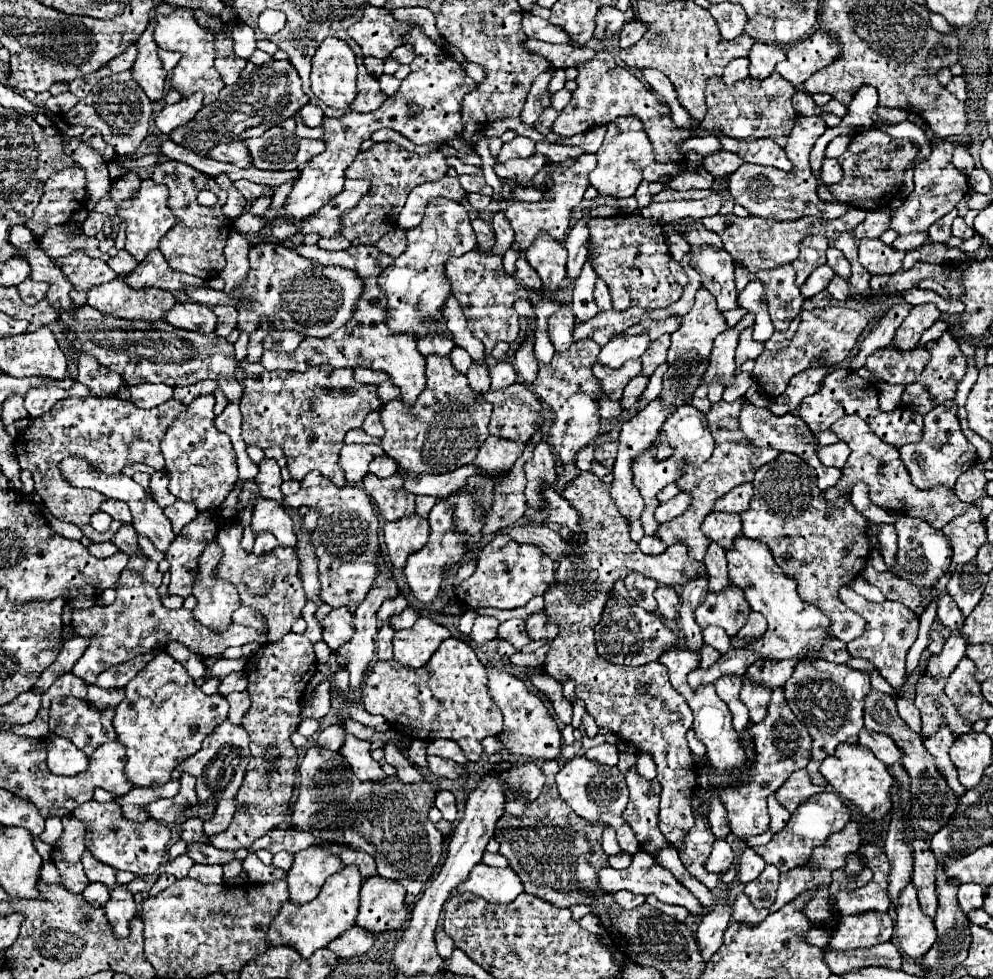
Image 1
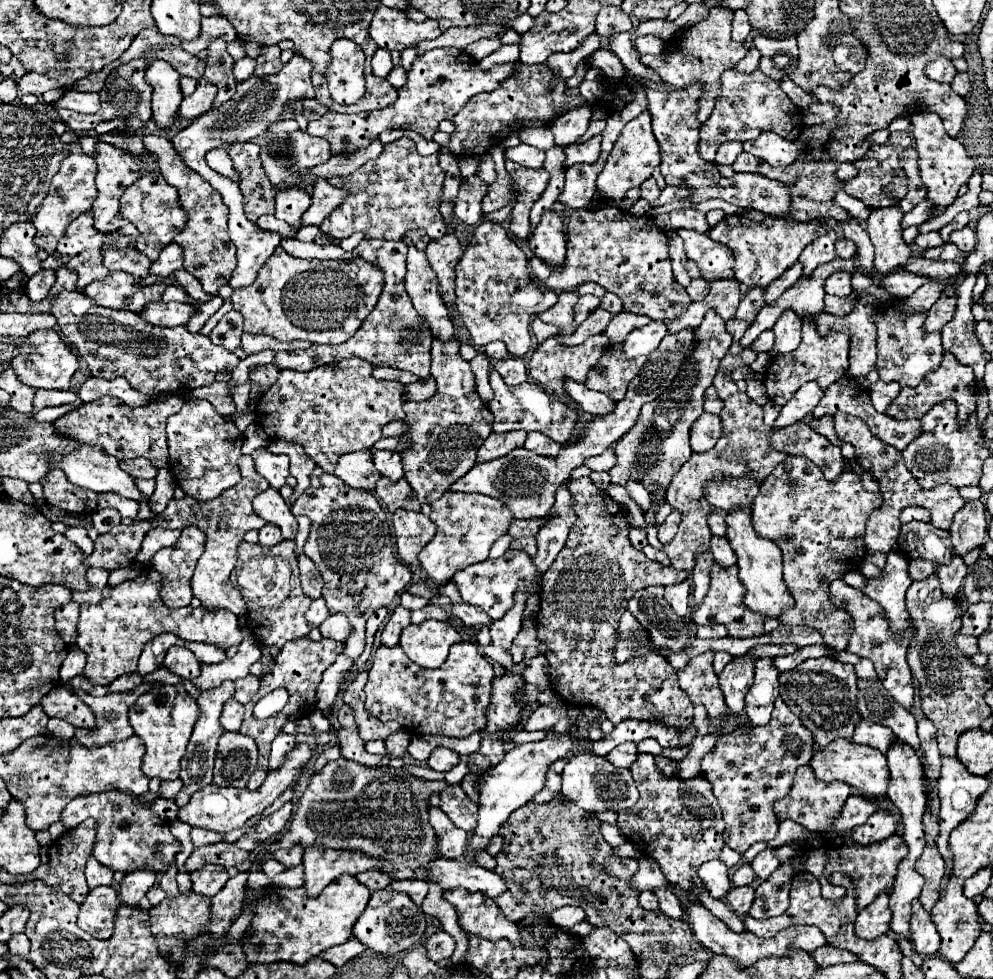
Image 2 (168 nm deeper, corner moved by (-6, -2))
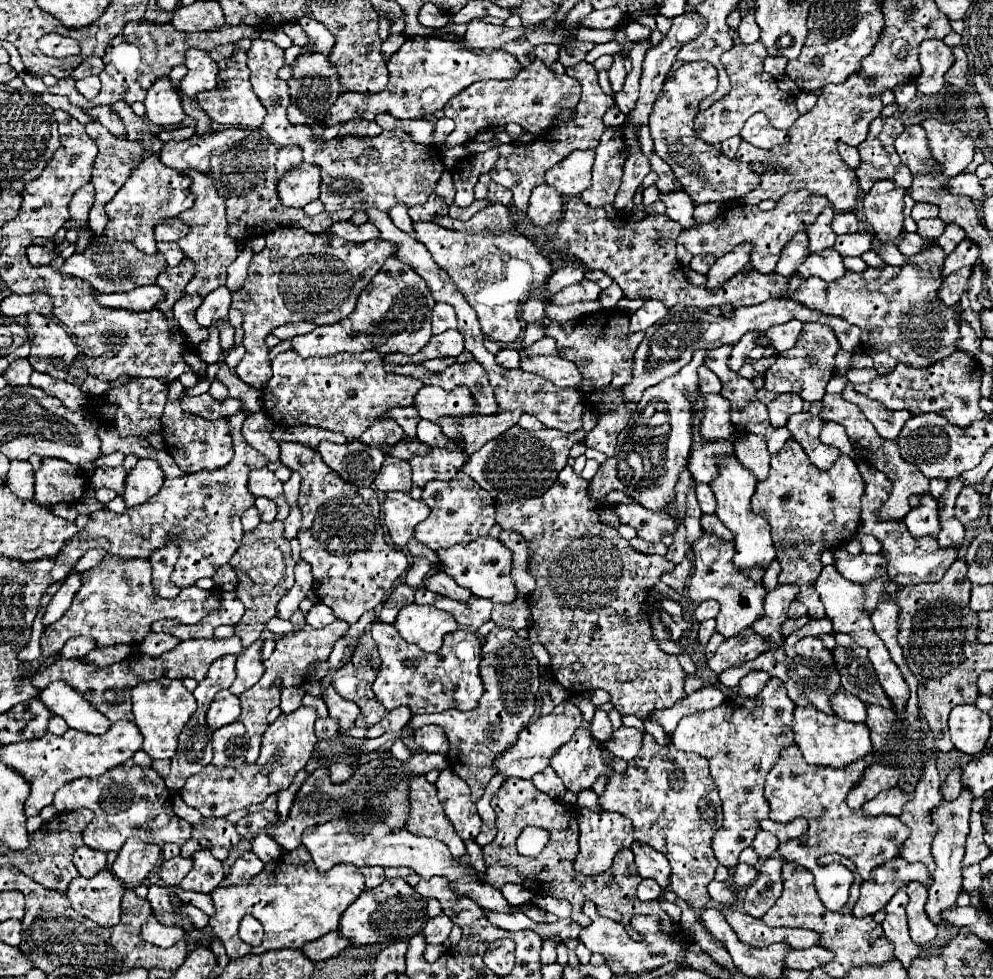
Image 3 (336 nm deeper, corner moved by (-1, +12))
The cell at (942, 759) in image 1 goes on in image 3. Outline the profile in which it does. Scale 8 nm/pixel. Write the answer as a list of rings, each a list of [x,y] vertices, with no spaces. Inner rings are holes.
[[[963,788],[961,796],[953,802],[941,802],[941,806],[933,812],[933,818],[939,826],[939,832],[933,840],[933,858],[935,858],[935,864],[937,864],[937,870],[933,872],[933,886],[929,886],[929,900],[927,900],[927,906],[925,906],[925,912],[927,916],[931,918],[933,924],[941,924],[943,918],[941,918],[941,912],[943,910],[949,910],[955,906],[955,900],[961,892],[961,860],[965,856],[965,838],[969,834],[969,814],[971,814],[971,800],[973,800],[973,794]]]

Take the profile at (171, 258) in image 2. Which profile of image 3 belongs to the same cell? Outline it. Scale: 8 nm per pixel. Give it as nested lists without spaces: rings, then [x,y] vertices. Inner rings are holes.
[[[171,218],[159,226],[155,226],[155,238],[159,242],[177,242],[179,238],[183,238],[187,234],[187,224],[179,218]]]

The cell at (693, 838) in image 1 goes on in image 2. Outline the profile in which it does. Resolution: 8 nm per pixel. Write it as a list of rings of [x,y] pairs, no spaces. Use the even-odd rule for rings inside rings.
[[[638,754],[636,762],[630,766],[630,772],[638,784],[640,800],[632,808],[618,812],[618,828],[628,840],[638,844],[646,856],[650,854],[660,864],[670,882],[686,888],[692,900],[696,900],[696,892],[692,892],[690,882],[692,876],[696,876],[700,864],[718,858],[724,848],[724,820],[712,794],[712,784],[698,776],[690,780],[662,776],[656,770],[652,754]]]

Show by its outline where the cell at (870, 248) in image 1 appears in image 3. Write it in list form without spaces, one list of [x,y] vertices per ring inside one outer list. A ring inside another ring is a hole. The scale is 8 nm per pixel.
[[[881,180],[875,182],[873,188],[863,198],[863,212],[867,222],[873,226],[875,236],[881,242],[895,240],[903,232],[903,196],[905,188],[891,182]]]

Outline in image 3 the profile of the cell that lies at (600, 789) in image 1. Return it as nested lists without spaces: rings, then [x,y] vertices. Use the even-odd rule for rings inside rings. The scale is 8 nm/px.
[[[577,728],[573,738],[563,744],[551,758],[551,766],[557,776],[565,782],[567,790],[581,792],[593,786],[595,778],[601,774],[611,774],[627,768],[627,762],[615,760],[613,768],[603,762],[597,740],[587,728]]]

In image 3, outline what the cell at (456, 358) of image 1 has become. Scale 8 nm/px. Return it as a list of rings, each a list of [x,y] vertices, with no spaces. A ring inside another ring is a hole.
[[[447,330],[431,338],[431,342],[415,352],[415,354],[387,354],[385,362],[389,364],[421,364],[431,358],[445,358],[445,356],[459,356],[463,352],[463,336],[459,330]]]

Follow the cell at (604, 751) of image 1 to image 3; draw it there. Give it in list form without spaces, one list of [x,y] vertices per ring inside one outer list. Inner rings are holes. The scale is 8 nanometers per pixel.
[[[621,726],[619,730],[613,732],[613,740],[603,742],[605,750],[613,752],[621,760],[633,760],[641,748],[643,732],[637,728],[625,728]]]

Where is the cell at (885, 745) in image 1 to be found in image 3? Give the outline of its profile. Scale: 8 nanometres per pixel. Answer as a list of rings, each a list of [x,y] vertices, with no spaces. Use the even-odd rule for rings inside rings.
[[[845,688],[837,690],[833,696],[831,696],[831,708],[835,710],[835,714],[843,720],[849,720],[849,722],[865,722],[865,704],[853,696],[851,692],[847,692]]]

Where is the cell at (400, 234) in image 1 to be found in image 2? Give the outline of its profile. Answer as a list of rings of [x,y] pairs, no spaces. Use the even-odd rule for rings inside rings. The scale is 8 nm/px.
[[[410,230],[402,240],[406,240],[406,238],[412,240],[418,250],[424,250],[428,246],[428,242],[430,242],[430,236],[424,230]]]

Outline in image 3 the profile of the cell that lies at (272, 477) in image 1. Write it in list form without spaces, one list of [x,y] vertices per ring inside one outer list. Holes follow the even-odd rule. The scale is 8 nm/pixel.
[[[259,412],[259,414],[247,414],[241,430],[245,440],[255,450],[259,450],[269,462],[279,460],[279,444],[271,438],[273,428],[275,428],[275,422],[265,412]]]

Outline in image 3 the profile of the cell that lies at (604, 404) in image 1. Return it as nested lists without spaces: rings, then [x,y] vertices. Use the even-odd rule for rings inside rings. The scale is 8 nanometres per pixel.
[[[523,356],[521,370],[539,374],[561,388],[567,388],[567,386],[575,388],[579,384],[579,380],[583,380],[577,366],[561,356],[535,356],[535,358]]]

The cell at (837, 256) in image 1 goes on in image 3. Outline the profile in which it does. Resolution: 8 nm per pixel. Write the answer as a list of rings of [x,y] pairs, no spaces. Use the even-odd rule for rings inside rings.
[[[837,212],[831,226],[833,226],[835,234],[851,234],[851,232],[859,230],[859,220],[853,212]]]

